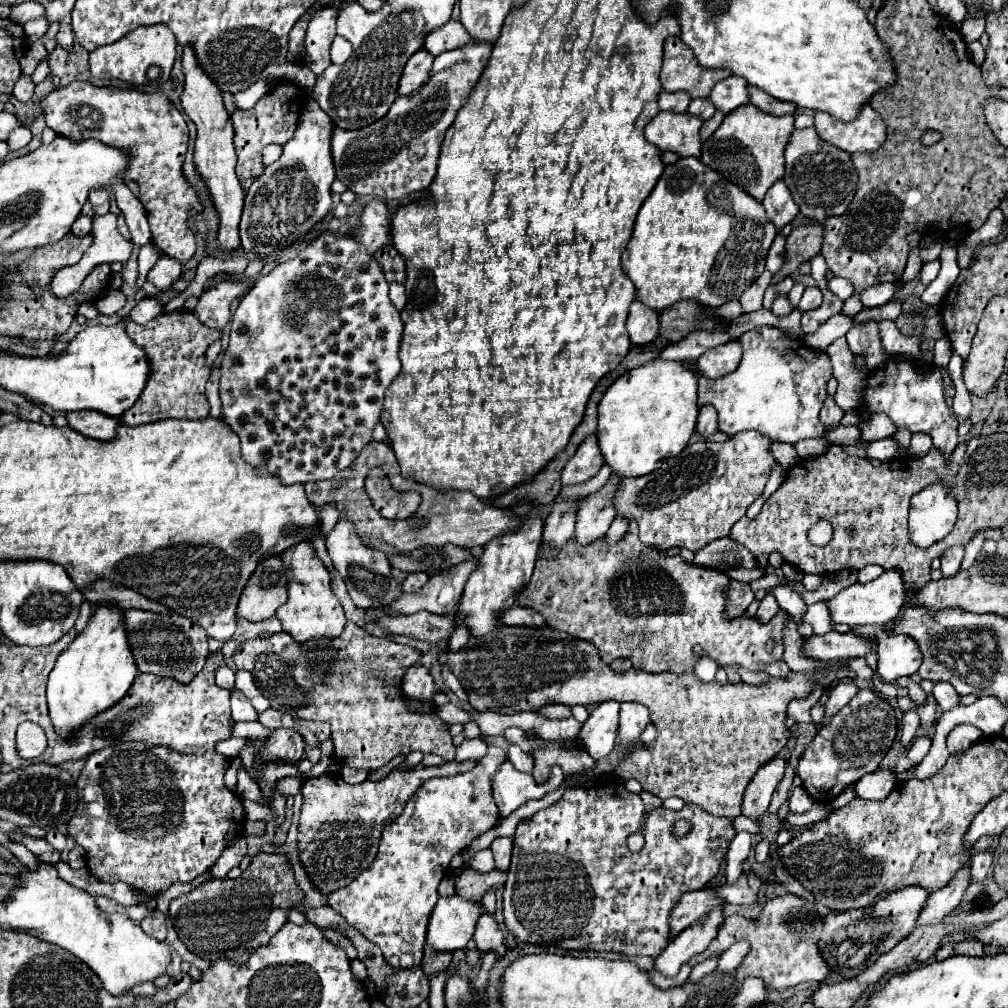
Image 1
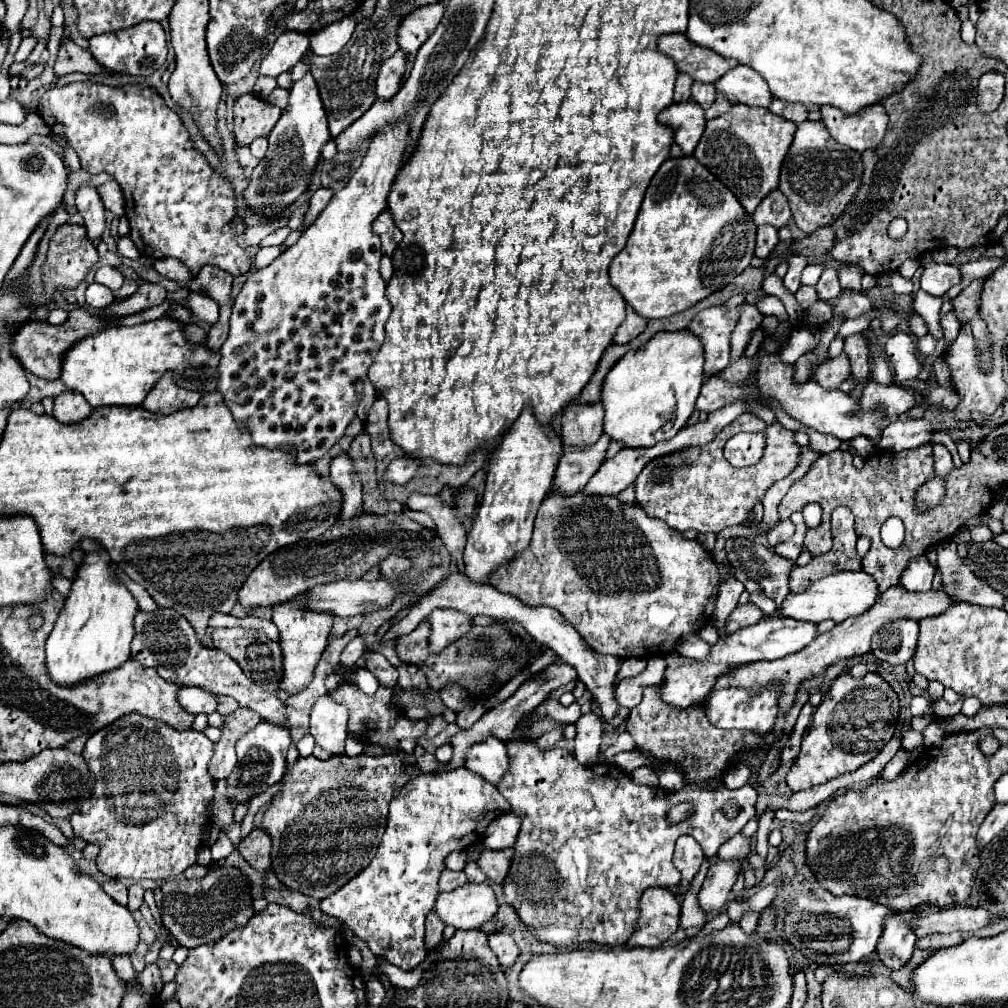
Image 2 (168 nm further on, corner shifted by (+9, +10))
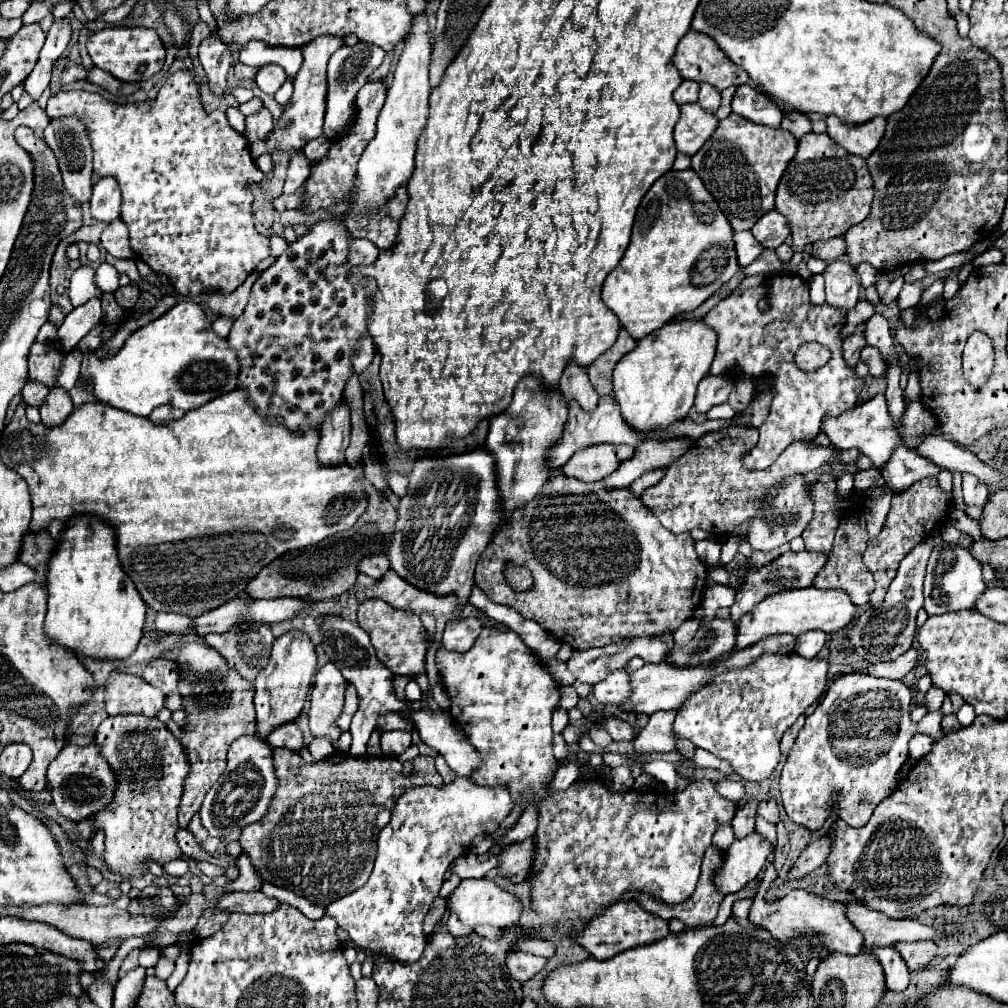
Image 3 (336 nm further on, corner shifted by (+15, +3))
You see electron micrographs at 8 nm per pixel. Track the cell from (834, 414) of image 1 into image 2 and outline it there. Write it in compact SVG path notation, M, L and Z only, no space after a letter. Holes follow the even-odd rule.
M841 354L839 358L831 360L831 362L821 362L817 366L817 370L813 372L813 380L821 384L821 388L827 390L837 390L847 378L849 378L849 360L845 354Z

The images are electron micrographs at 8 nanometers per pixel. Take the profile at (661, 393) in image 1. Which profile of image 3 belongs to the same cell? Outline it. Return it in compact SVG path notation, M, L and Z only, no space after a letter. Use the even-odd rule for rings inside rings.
M671 321L639 339L637 347L625 355L613 371L613 397L625 421L635 431L651 435L687 417L693 407L697 385L709 373L715 349L717 333L713 327L705 327L705 321Z

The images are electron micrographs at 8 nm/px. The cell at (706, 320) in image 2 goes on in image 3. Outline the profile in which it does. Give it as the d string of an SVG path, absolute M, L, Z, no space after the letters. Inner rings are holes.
M779 271L755 289L731 291L703 317L703 321L719 335L717 353L709 371L711 375L737 375L739 379L749 377L755 385L761 377L771 377L773 403L769 417L759 427L759 443L743 459L749 469L771 467L771 463L791 443L813 441L821 433L825 415L841 415L857 405L863 379L857 377L855 369L847 367L841 355L845 315L847 311L837 311L827 303L811 303L809 285L805 279L797 273L793 275L789 271ZM757 297L767 299L769 307L765 311L757 307ZM807 341L817 341L833 351L829 363L813 373L801 371L793 361L793 347Z

